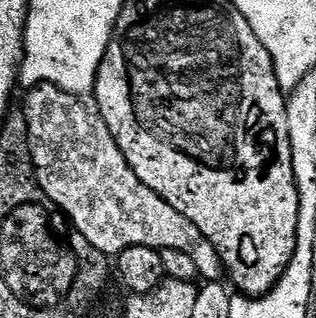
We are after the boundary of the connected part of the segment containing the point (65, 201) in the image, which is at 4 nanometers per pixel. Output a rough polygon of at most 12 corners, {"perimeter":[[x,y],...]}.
{"perimeter":[[25,96],[36,180],[90,246],[181,252],[202,230],[134,174],[95,99]]}

